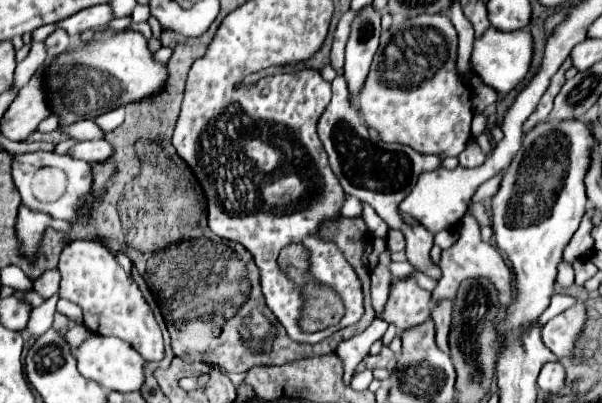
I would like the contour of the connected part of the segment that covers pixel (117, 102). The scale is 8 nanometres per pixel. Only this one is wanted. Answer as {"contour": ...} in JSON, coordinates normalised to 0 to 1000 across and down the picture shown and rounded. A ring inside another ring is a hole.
{"contour":[[[171,77],[151,107],[128,112],[85,151],[78,221],[88,280],[101,290],[98,310],[118,310],[131,295],[158,295],[184,270],[254,241],[274,221],[277,191],[277,161],[254,146],[254,127],[234,82]]]}

